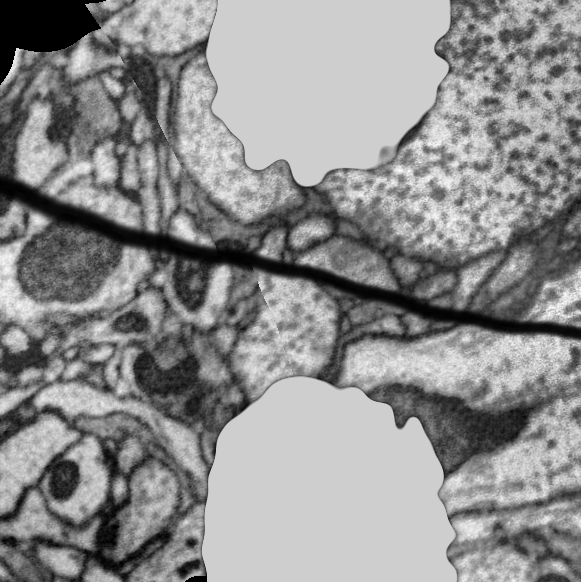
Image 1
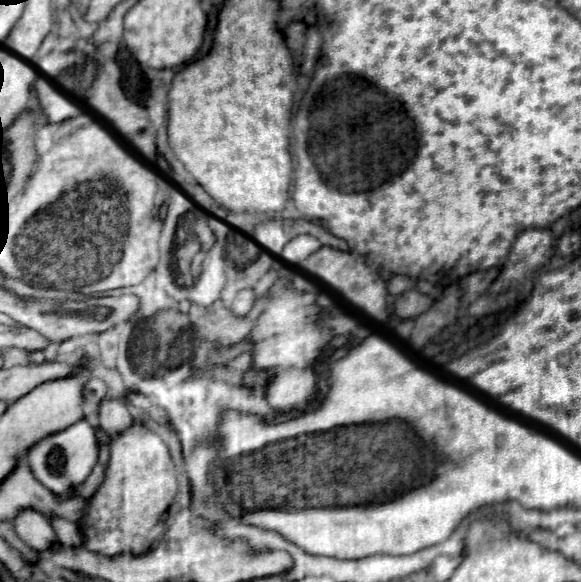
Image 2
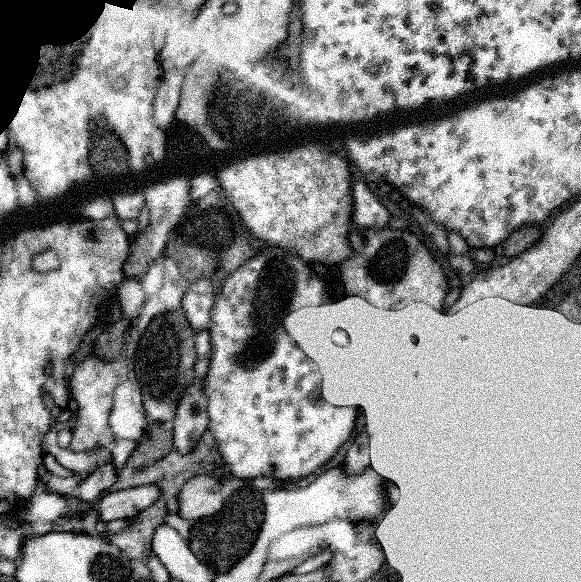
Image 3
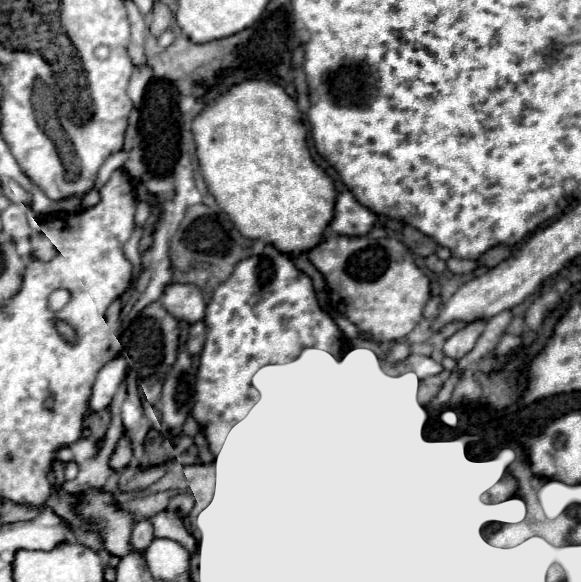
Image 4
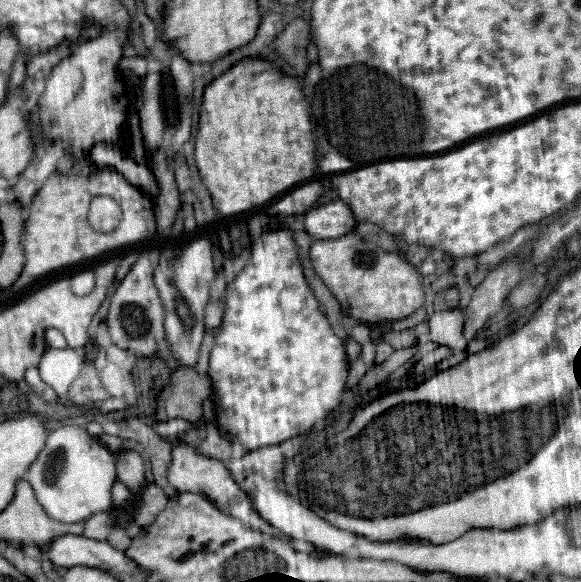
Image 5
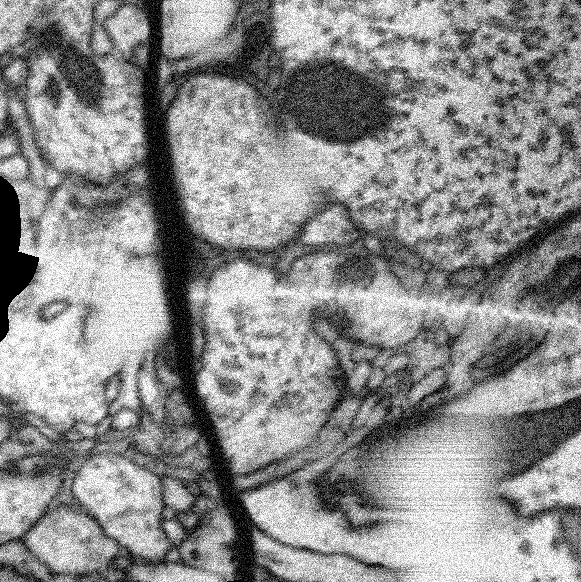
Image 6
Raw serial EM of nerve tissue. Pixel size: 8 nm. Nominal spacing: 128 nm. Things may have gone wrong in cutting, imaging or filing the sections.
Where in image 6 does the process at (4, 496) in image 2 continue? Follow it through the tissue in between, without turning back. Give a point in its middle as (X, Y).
(73, 544)

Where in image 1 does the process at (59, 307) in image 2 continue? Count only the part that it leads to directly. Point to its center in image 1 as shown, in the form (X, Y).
(141, 322)

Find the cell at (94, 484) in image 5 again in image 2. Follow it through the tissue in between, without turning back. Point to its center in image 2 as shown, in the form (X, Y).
(64, 461)

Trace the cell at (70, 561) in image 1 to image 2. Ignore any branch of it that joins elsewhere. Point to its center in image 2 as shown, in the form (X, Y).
(31, 527)

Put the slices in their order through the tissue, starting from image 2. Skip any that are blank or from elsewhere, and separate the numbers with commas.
2, 1, 5, 6, 4, 3

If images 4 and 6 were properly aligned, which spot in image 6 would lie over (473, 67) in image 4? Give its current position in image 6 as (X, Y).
(466, 82)

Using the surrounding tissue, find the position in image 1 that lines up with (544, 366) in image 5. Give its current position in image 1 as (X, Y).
(544, 344)

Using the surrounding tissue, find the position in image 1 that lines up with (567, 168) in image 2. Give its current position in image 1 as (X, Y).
(564, 157)

